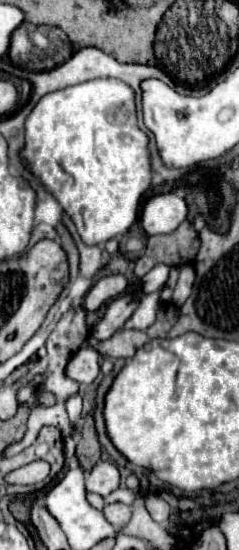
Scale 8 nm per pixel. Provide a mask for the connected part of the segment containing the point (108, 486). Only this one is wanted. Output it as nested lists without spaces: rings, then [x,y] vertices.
[[[99,461],[87,479],[87,491],[93,491],[93,493],[99,493],[101,497],[107,497],[117,487],[119,487],[117,467],[113,463]]]

